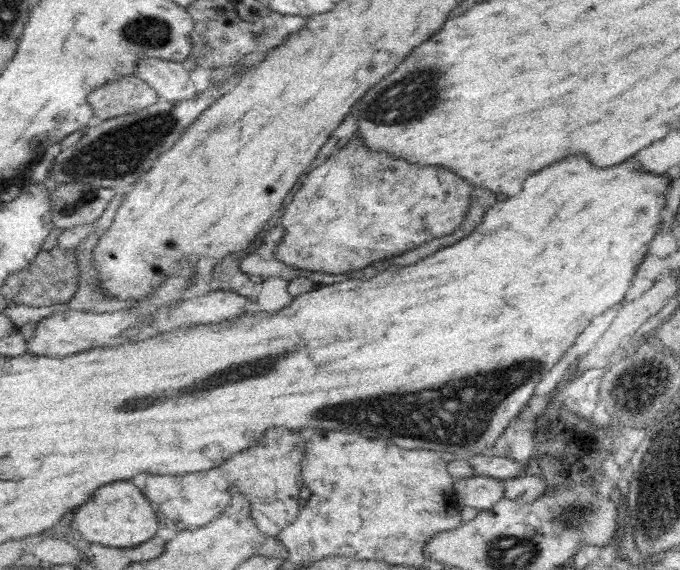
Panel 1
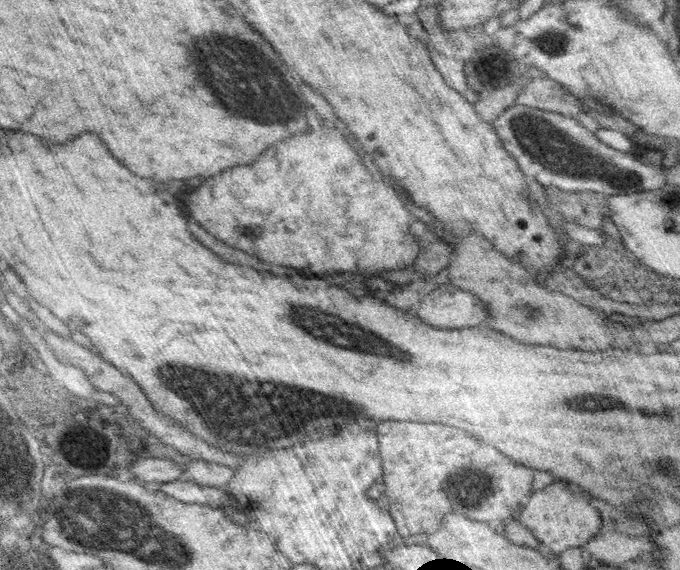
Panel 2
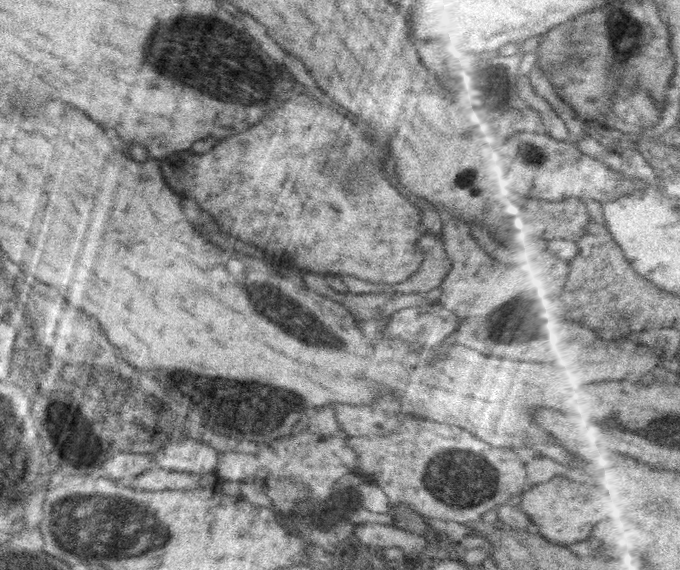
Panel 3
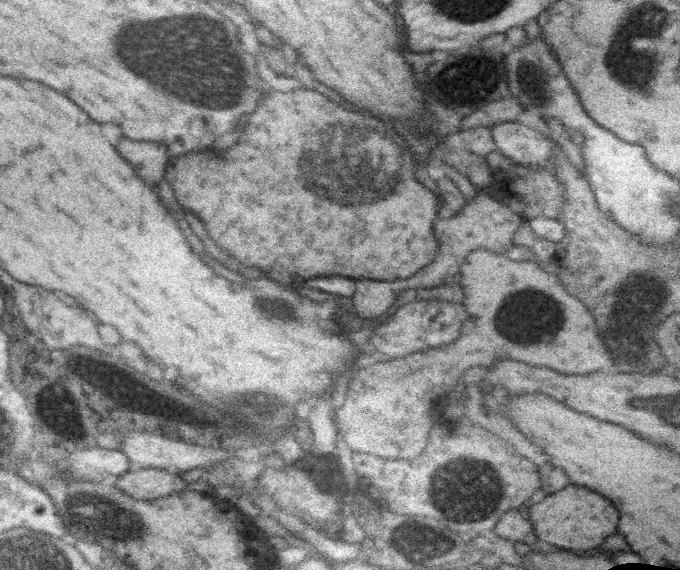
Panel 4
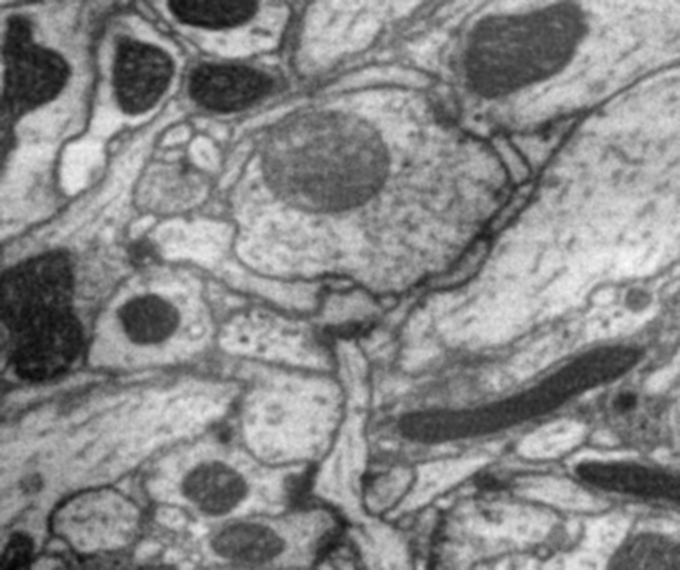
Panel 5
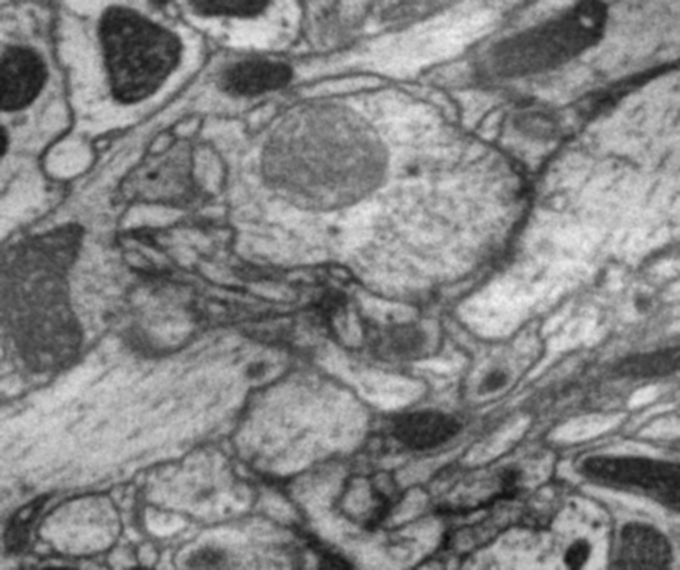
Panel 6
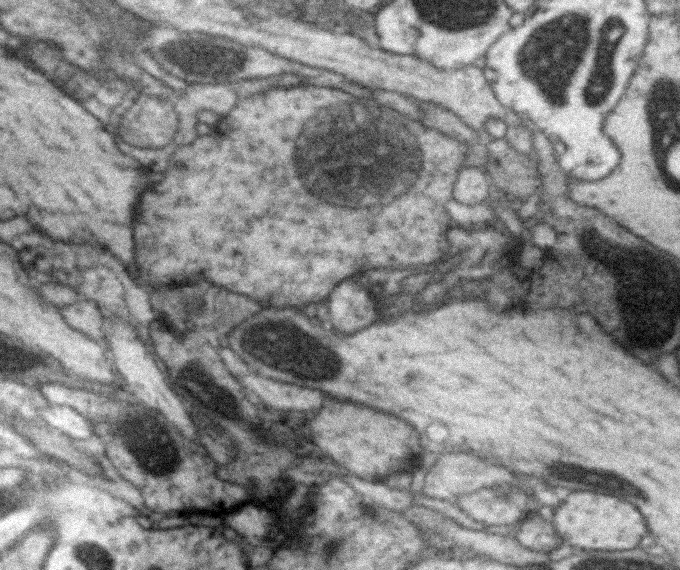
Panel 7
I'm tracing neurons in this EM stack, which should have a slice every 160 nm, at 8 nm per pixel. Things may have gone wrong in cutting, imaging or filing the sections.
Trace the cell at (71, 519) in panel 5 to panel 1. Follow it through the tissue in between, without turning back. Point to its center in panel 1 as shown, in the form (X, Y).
(121, 516)

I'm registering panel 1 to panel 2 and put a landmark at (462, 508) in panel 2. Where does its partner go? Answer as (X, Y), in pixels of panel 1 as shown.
(219, 512)

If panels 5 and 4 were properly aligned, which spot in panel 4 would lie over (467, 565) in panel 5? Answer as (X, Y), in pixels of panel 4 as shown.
(212, 565)

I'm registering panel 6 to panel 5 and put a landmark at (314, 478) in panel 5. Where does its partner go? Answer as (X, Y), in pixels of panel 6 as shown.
(301, 485)

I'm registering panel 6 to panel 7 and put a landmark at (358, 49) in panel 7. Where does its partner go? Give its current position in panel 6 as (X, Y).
(322, 48)

